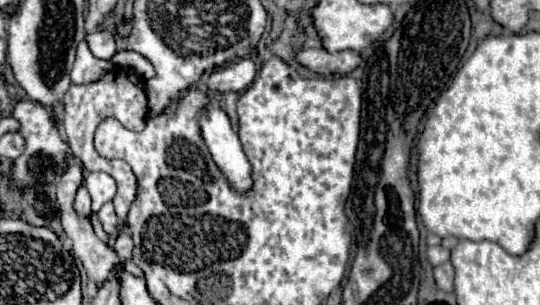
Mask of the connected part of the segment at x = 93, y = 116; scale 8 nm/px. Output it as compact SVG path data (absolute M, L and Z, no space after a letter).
M115 67L113 71L105 73L99 81L93 81L89 85L71 85L69 91L65 93L63 105L65 105L63 127L65 127L65 135L67 135L73 155L77 159L81 159L81 163L87 171L105 171L117 181L117 195L113 197L113 203L115 203L119 221L125 221L129 207L135 199L135 189L137 189L133 169L123 159L105 159L105 157L97 155L97 149L93 147L93 135L95 135L97 125L107 117L115 117L127 129L143 129L145 127L149 109L147 109L147 95L145 95L143 79L131 69Z

